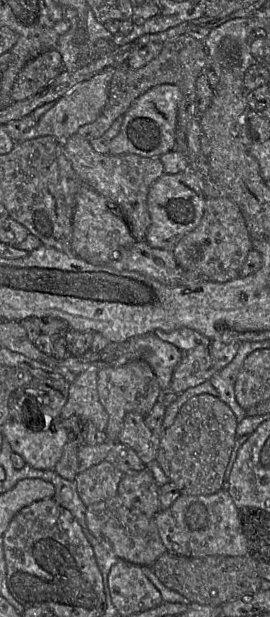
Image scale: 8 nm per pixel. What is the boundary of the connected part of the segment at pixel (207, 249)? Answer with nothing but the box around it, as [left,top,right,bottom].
[172,197,252,283]

